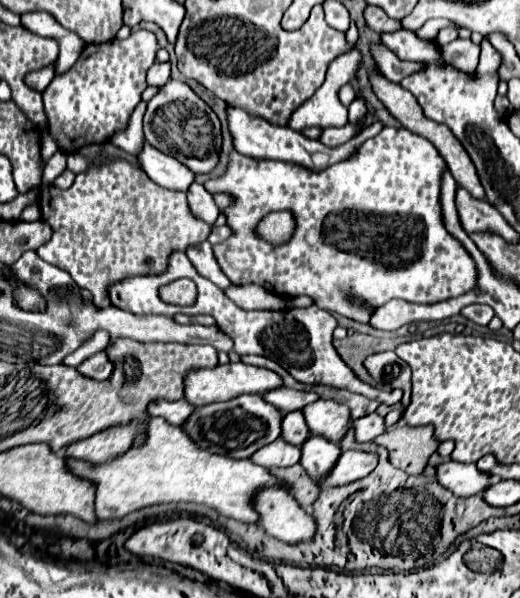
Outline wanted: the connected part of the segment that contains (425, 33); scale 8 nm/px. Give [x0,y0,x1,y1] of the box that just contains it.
[416,19,446,41]

